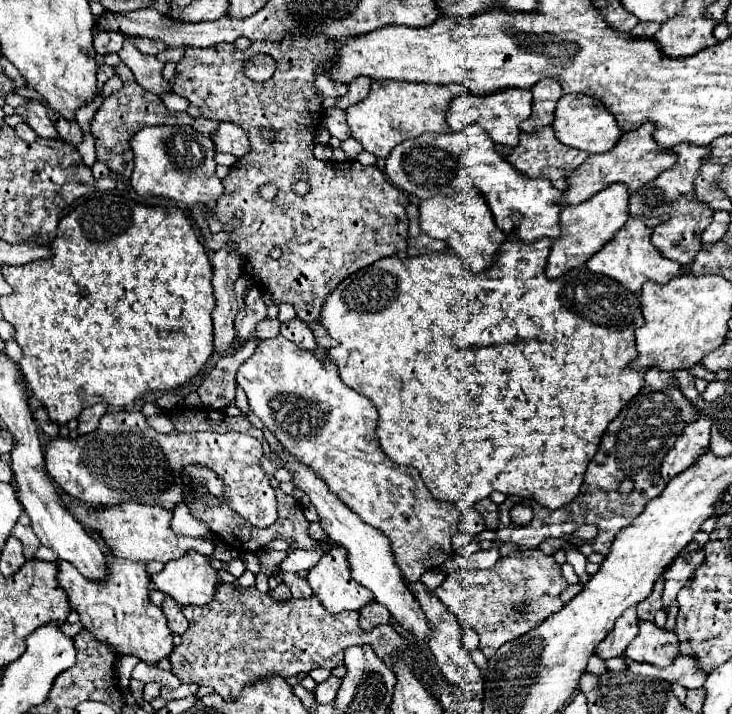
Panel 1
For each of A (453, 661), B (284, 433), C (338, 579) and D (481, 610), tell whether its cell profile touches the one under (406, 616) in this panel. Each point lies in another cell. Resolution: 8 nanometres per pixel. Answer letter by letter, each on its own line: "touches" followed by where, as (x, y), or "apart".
A: touches (422, 610)
B: touches (351, 510)
C: touches (350, 572)
D: apart

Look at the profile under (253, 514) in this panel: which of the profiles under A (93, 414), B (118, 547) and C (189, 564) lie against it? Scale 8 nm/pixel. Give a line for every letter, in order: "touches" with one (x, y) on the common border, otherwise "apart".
A: touches (97, 427)
B: touches (136, 503)
C: apart

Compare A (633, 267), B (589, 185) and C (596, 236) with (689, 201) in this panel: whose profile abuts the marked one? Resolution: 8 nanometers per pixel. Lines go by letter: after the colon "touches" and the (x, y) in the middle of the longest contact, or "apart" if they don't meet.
A: touches (660, 251)
B: touches (661, 173)
C: touches (628, 206)

